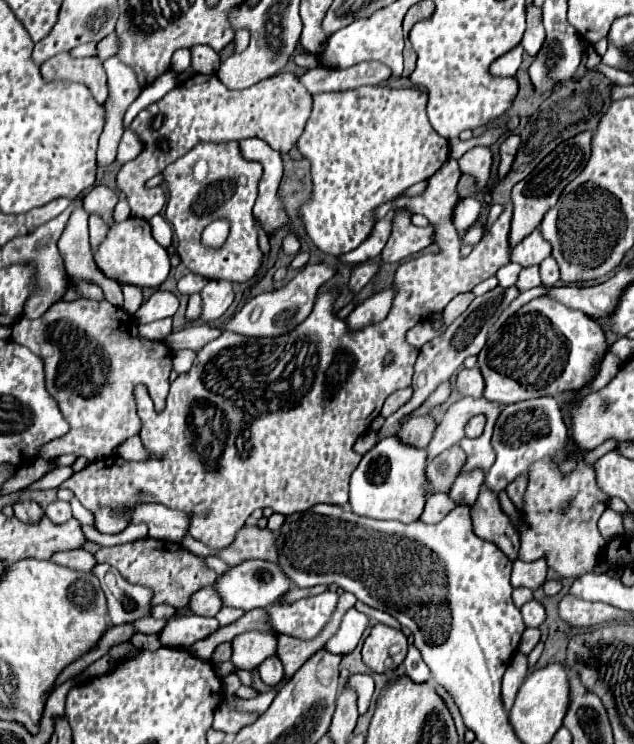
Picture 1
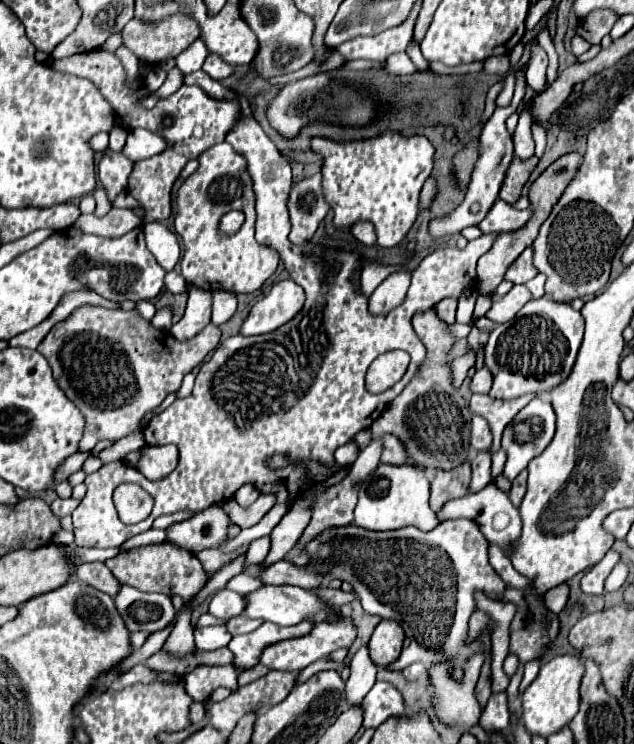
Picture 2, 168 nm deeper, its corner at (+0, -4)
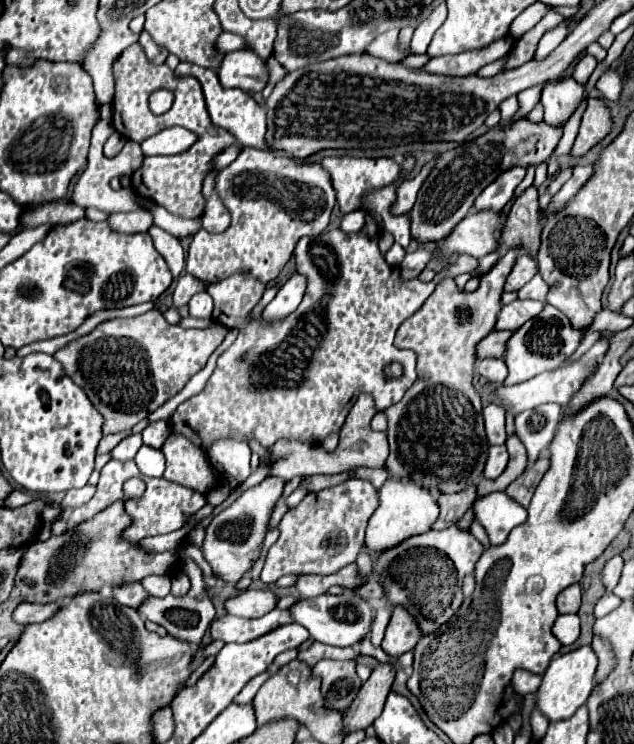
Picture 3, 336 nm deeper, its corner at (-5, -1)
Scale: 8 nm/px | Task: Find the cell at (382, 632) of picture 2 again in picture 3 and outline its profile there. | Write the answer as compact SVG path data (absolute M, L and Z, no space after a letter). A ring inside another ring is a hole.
M394 607L390 623L386 627L382 649L392 657L400 657L402 653L410 651L418 643L418 639L420 639L420 629L416 627L412 615L408 617L408 611L404 611L402 607Z

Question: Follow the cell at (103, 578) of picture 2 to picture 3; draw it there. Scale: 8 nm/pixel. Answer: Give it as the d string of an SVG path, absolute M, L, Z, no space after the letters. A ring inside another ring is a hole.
M124 583L118 587L112 587L112 591L114 591L116 601L122 605L128 605L128 607L138 607L140 599L144 599L144 595L148 595L140 583Z

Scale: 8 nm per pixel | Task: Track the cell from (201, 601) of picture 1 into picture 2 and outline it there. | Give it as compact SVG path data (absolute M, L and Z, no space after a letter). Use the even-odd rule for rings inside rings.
M219 590L213 600L211 600L211 606L209 606L209 614L217 616L217 618L235 618L235 616L241 616L243 614L243 606L247 606L247 600L233 592L233 590Z

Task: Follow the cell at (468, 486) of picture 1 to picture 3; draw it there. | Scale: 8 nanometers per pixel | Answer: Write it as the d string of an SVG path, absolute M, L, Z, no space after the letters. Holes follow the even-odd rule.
M498 445L498 447L490 447L488 449L488 459L486 459L486 465L484 465L484 477L486 479L496 479L504 467L508 463L508 451L504 445Z

